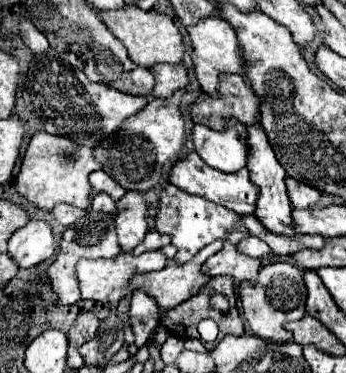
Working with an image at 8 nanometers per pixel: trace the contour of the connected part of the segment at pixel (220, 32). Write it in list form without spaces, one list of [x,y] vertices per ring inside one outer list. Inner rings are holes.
[[[205,17],[199,23],[187,27],[187,33],[191,37],[191,45],[193,45],[193,67],[195,67],[195,75],[197,81],[201,85],[201,89],[209,95],[217,93],[217,81],[219,81],[219,73],[227,71],[227,73],[243,73],[243,61],[241,61],[241,49],[237,43],[237,35],[231,29],[231,25],[227,25],[227,21],[219,19],[219,17]]]

